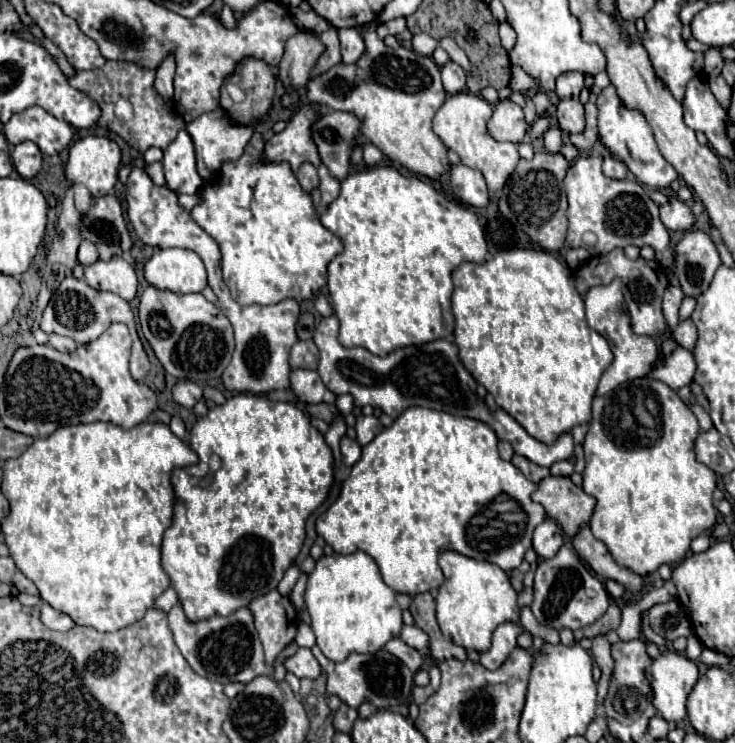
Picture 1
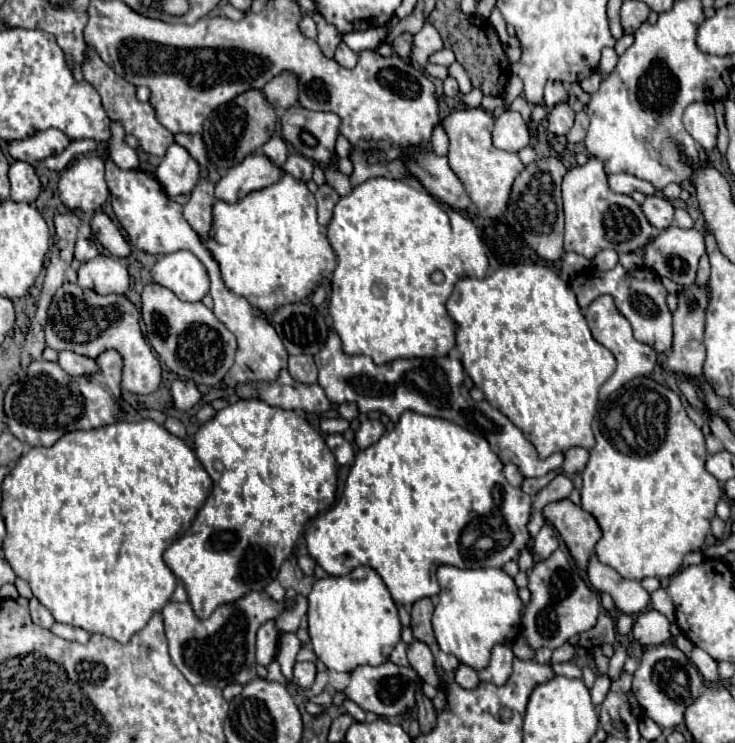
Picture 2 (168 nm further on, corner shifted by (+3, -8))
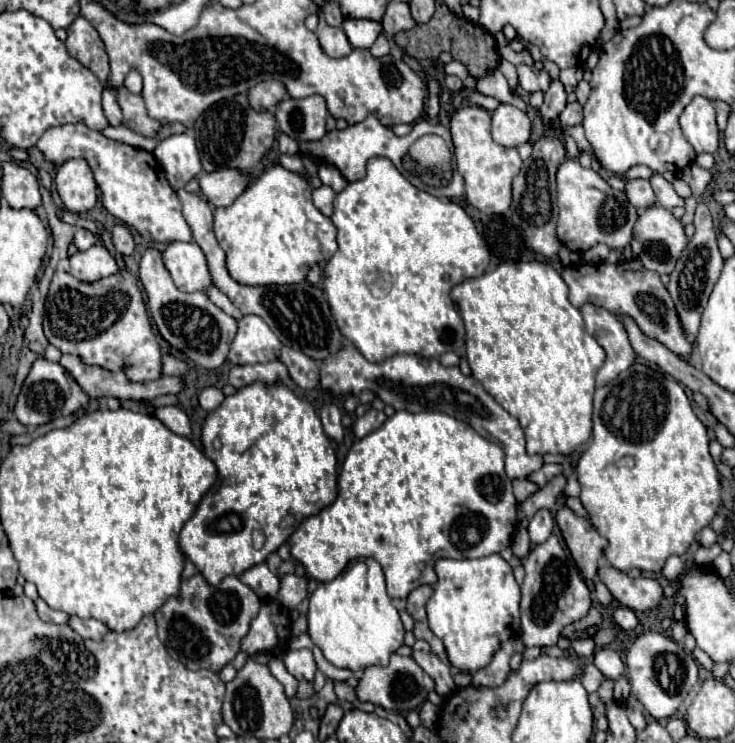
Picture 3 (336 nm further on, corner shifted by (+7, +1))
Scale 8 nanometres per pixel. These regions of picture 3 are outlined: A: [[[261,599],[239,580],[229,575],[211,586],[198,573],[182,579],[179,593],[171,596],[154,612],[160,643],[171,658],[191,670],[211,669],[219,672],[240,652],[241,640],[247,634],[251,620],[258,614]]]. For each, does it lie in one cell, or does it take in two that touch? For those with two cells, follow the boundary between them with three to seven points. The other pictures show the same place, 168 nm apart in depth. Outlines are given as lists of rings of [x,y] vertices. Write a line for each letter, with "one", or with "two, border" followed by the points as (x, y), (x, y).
A: one

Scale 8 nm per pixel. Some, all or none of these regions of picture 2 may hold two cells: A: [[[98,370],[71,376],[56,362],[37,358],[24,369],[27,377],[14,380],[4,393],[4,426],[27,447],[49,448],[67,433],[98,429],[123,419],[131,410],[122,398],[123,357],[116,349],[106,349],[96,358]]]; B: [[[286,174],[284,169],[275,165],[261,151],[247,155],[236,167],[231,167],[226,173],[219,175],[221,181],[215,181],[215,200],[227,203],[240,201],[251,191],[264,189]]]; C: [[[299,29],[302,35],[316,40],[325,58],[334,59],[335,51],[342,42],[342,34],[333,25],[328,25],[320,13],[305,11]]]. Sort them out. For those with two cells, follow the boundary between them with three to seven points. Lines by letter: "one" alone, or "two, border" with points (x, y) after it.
A: one
B: one
C: two, border (304, 15), (306, 14), (315, 24), (317, 30), (316, 39)

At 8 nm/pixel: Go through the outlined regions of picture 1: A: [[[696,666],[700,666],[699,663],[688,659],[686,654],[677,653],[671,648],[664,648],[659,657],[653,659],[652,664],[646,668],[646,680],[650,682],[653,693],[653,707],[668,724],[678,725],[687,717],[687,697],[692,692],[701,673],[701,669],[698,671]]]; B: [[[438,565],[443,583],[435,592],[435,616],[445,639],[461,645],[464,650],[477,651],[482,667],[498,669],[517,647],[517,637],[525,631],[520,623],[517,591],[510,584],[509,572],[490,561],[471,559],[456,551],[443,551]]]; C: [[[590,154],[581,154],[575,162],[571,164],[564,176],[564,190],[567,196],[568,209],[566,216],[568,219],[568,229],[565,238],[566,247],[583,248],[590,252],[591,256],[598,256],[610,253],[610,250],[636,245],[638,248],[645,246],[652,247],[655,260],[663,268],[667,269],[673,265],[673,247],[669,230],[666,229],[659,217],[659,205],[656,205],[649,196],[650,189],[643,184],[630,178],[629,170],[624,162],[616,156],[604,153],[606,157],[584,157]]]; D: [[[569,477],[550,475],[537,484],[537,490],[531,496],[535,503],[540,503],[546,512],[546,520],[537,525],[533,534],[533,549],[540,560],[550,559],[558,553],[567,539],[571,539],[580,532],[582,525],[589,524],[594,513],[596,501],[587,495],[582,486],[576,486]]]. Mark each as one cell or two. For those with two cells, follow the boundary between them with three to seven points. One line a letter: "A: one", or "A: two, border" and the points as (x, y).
A: one
B: two, border (519, 623), (517, 621), (507, 621), (500, 624), (492, 633), (490, 645), (480, 654)
C: two, border (601, 157), (601, 168), (607, 176), (619, 179), (629, 178)
D: two, border (547, 517), (549, 516), (558, 524), (566, 539)

